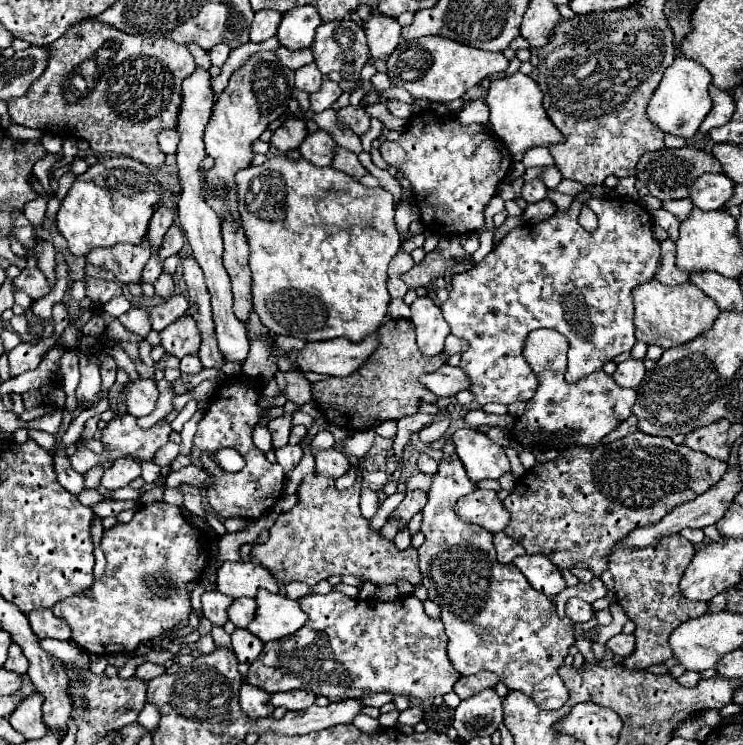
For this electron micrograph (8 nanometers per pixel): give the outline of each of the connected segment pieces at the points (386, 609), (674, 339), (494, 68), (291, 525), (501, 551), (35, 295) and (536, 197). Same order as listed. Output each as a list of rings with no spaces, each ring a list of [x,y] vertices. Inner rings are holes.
[[[341,592],[303,596],[299,604],[308,616],[307,624],[299,632],[295,632],[295,636],[265,644],[263,652],[249,668],[247,682],[251,686],[257,686],[269,694],[303,688],[315,692],[317,696],[327,696],[331,702],[359,698],[361,694],[369,692],[403,694],[423,700],[451,692],[455,682],[461,678],[447,656],[447,636],[443,630],[443,622],[439,618],[429,618],[423,610],[421,600],[417,600],[413,594],[401,596],[401,600],[397,598],[391,602],[381,602],[377,598],[361,600],[361,614],[359,602]]]
[[[649,280],[633,290],[633,322],[635,322],[635,336],[645,344],[655,344],[667,350],[675,344],[685,344],[709,330],[719,316],[715,302],[705,296],[693,282],[685,282],[679,286],[665,286],[657,284],[657,280]]]
[[[423,36],[417,40],[403,40],[387,60],[387,76],[393,86],[401,86],[415,98],[427,98],[429,102],[451,102],[461,98],[471,86],[477,86],[483,78],[501,74],[509,66],[503,54],[477,50],[463,46],[443,36]]]
[[[309,474],[297,490],[299,504],[279,514],[271,526],[269,542],[255,546],[251,550],[251,560],[265,566],[283,584],[299,580],[315,586],[331,574],[353,574],[373,584],[395,584],[397,578],[403,578],[417,586],[421,582],[417,550],[407,548],[399,552],[393,542],[373,532],[369,520],[361,516],[359,494],[359,484],[353,484],[349,490],[337,490],[333,480]]]
[[[505,532],[495,534],[493,544],[495,544],[495,550],[497,550],[497,560],[501,564],[509,564],[509,562],[513,562],[513,558],[525,554],[523,546],[519,542],[515,542],[513,538],[509,538]]]
[[[27,258],[27,268],[21,270],[21,274],[13,280],[13,284],[21,290],[25,290],[29,294],[31,300],[39,300],[45,294],[49,294],[49,282],[45,278],[45,274],[37,268],[35,258]]]
[[[535,178],[531,182],[525,182],[525,186],[523,186],[523,200],[527,204],[535,204],[535,202],[541,202],[545,198],[547,198],[547,186],[545,186],[543,180]]]

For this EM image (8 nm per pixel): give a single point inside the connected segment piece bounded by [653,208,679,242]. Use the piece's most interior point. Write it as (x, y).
(666, 220)

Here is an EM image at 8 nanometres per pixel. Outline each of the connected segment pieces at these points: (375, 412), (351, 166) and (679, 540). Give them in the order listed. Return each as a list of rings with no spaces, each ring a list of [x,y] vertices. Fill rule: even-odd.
[[[389,320],[379,328],[379,336],[381,344],[371,356],[371,362],[363,368],[343,378],[325,378],[313,384],[313,400],[329,424],[351,432],[369,430],[385,420],[413,416],[419,412],[421,404],[437,402],[437,396],[419,382],[419,376],[439,370],[447,364],[449,354],[443,350],[431,358],[423,356],[417,348],[415,326],[411,320]]]
[[[337,148],[335,158],[333,158],[333,168],[349,174],[349,176],[355,178],[355,180],[359,180],[359,178],[363,178],[365,174],[369,174],[369,172],[361,166],[361,162],[357,160],[357,154],[353,154],[353,152],[345,150],[345,148]]]
[[[681,534],[663,536],[647,548],[635,548],[635,550],[621,548],[617,552],[611,552],[609,572],[615,578],[617,602],[635,622],[633,634],[637,638],[637,648],[631,656],[627,656],[623,666],[631,670],[645,670],[651,664],[663,664],[667,658],[671,658],[671,646],[669,646],[671,632],[679,624],[705,614],[707,602],[683,600],[679,592],[679,580],[687,564],[691,562],[693,554],[695,554],[695,546],[689,540],[685,540]]]

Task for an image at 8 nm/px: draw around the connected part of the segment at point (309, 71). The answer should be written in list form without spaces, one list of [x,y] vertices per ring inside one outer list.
[[[307,64],[295,72],[295,88],[307,94],[317,92],[321,82],[323,82],[323,74],[317,70],[315,64]]]

